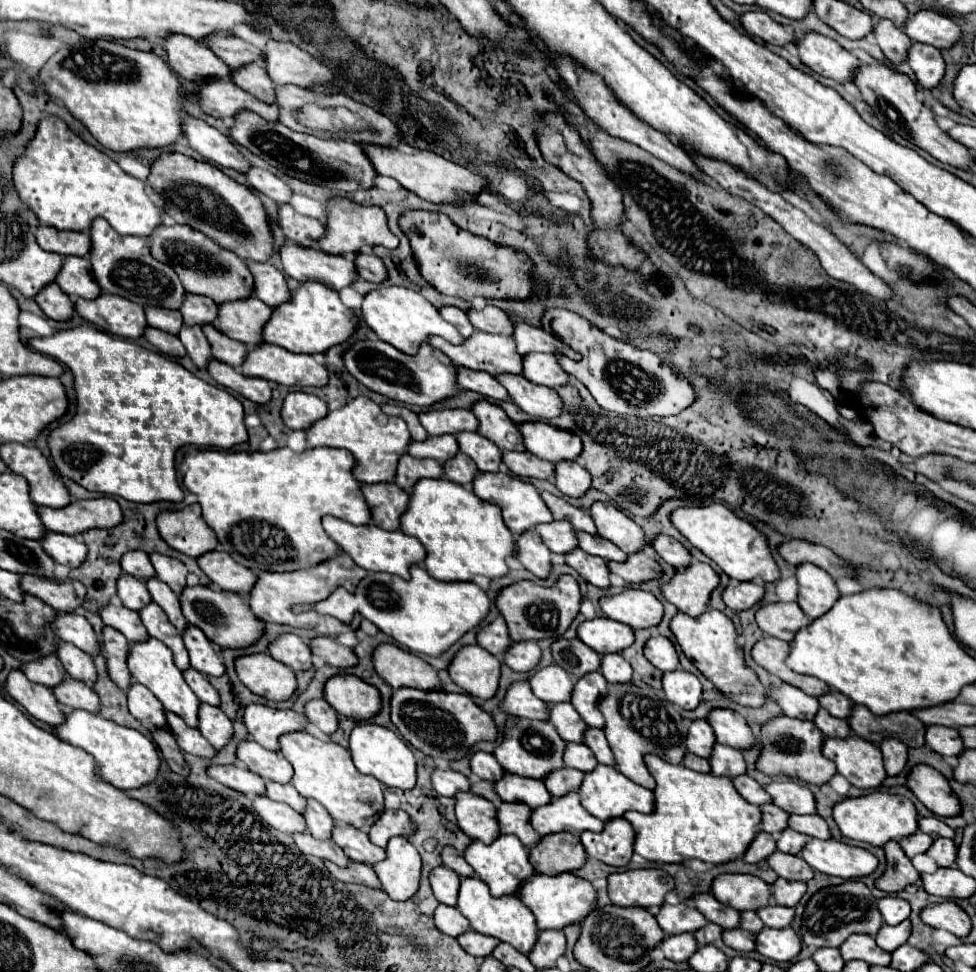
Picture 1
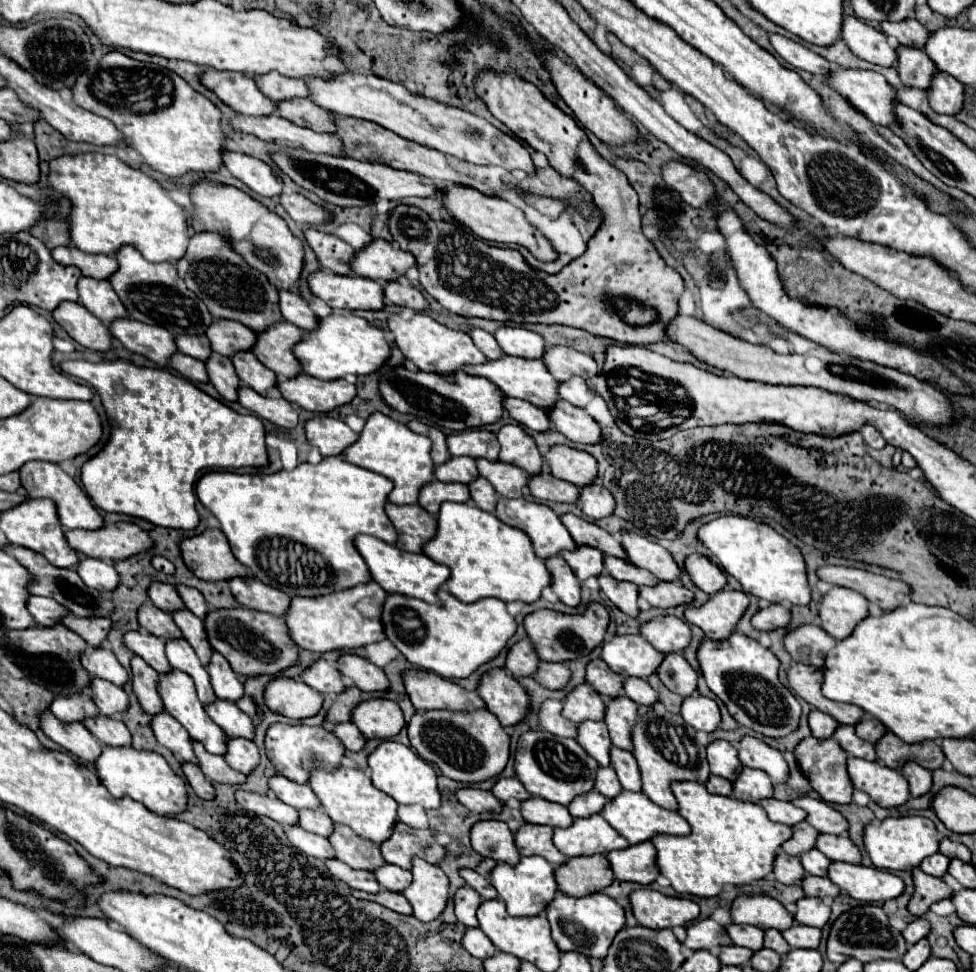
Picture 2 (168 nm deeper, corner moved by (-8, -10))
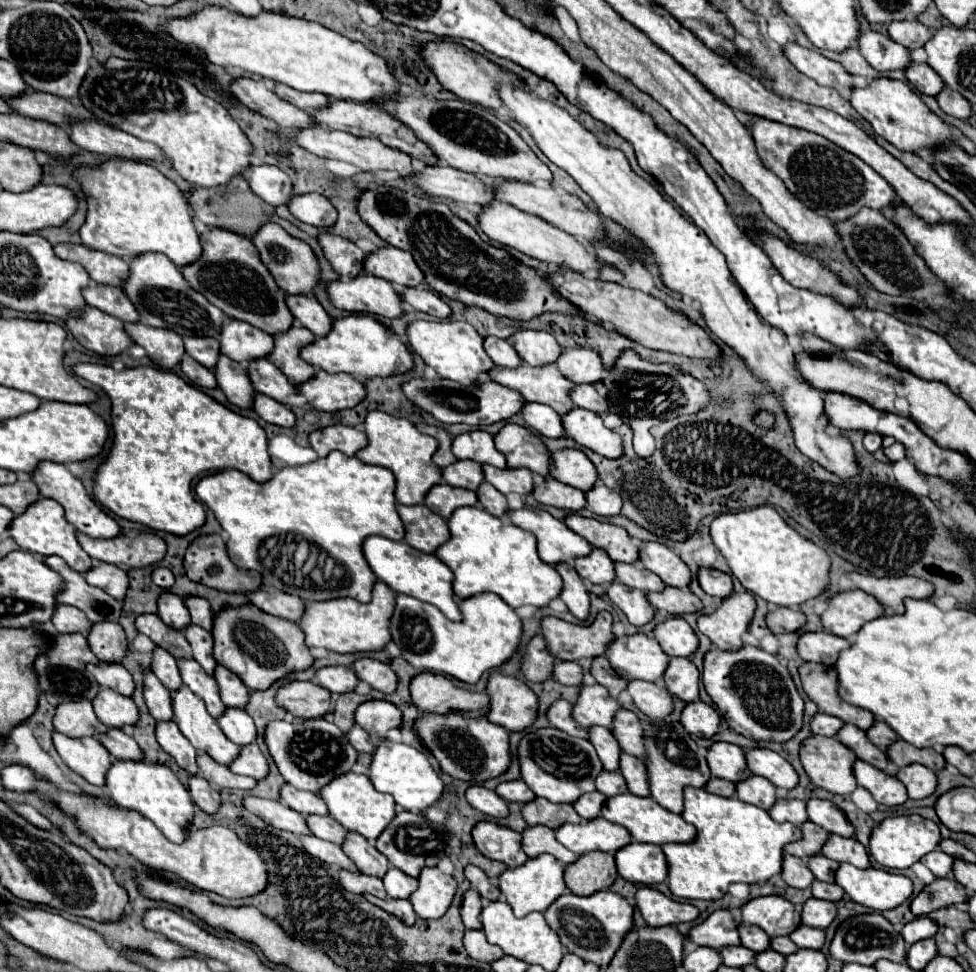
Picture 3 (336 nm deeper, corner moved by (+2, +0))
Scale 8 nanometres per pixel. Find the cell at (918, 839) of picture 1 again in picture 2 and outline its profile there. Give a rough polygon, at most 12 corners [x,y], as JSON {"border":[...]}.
{"border":[[941,852],[923,860],[925,874],[943,878],[949,868],[949,858]]}

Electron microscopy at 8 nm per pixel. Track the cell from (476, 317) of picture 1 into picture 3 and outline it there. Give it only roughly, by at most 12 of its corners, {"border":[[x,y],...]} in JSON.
{"border":[[543,330],[509,336],[519,358],[531,366],[551,364],[561,354]]}

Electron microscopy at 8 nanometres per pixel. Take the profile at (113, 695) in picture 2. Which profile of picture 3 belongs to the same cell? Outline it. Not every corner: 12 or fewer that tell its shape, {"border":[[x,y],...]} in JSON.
{"border":[[103,686],[93,698],[97,718],[109,728],[133,726],[135,702]]}

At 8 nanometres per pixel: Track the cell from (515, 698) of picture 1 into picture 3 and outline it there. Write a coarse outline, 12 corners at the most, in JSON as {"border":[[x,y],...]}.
{"border":[[555,700],[547,718],[569,736],[587,738],[587,730],[571,718],[571,702]]}

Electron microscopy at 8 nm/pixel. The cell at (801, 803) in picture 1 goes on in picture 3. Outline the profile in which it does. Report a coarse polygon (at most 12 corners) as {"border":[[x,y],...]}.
{"border":[[829,800],[807,802],[809,820],[831,834],[853,836],[853,826]]}

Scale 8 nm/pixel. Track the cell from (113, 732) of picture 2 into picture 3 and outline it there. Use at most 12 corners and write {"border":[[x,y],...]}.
{"border":[[121,728],[97,738],[115,758],[141,760],[141,748]]}

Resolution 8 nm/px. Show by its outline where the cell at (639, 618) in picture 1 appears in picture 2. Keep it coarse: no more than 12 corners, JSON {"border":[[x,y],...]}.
{"border":[[675,616],[641,626],[641,636],[663,654],[681,652],[691,628]]}

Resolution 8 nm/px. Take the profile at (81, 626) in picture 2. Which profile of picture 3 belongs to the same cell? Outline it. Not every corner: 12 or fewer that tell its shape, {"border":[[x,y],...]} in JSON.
{"border":[[97,622],[85,638],[101,662],[119,662],[127,638],[117,622]]}

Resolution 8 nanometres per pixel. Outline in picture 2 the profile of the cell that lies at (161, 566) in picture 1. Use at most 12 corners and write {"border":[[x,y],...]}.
{"border":[[177,586],[179,596],[195,616],[207,616],[199,590]]}

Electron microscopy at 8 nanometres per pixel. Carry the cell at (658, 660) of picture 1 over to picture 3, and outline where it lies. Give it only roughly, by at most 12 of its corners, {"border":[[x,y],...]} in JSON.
{"border":[[671,658],[663,680],[673,696],[699,700],[699,670]]}

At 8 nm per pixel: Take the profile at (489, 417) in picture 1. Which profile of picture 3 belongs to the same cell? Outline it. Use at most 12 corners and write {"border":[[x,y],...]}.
{"border":[[507,422],[495,446],[509,468],[549,474],[551,452],[529,428]]}

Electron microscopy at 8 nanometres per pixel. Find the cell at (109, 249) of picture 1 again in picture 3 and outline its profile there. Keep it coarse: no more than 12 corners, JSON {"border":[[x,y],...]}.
{"border":[[137,254],[121,290],[139,322],[217,338],[225,314],[163,254]]}

